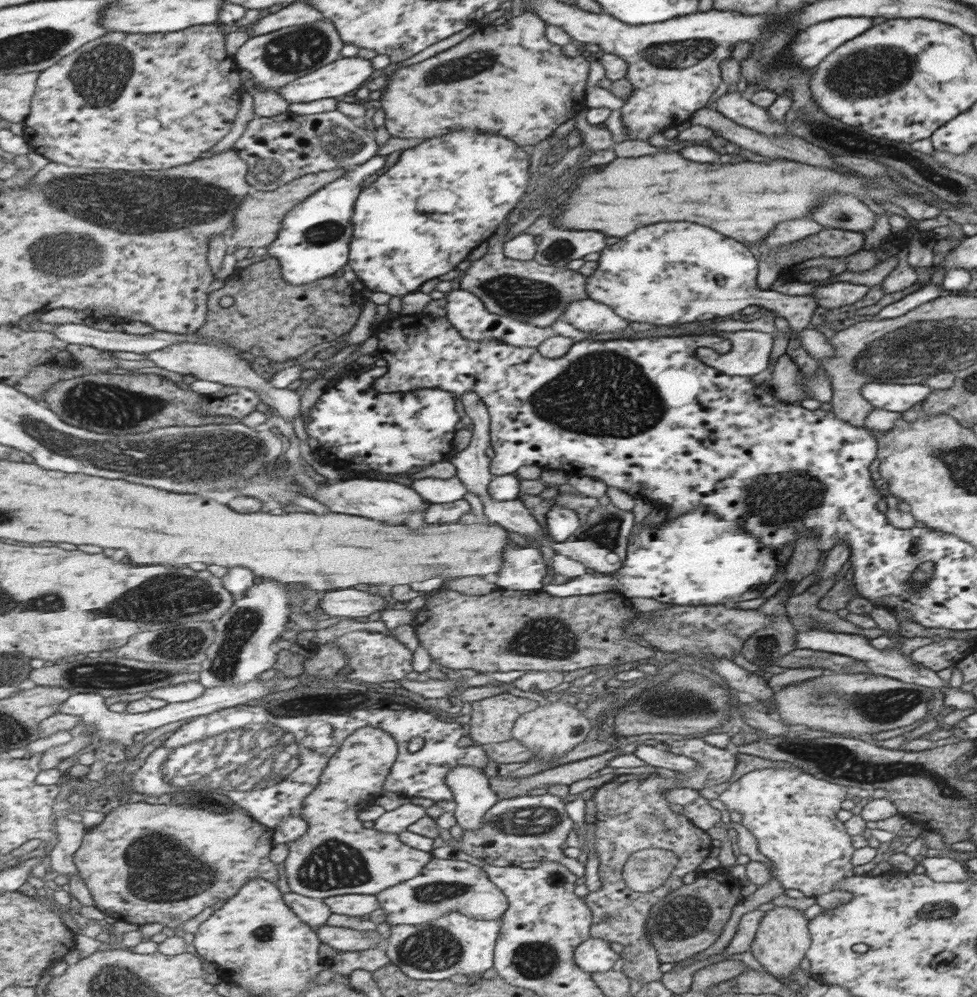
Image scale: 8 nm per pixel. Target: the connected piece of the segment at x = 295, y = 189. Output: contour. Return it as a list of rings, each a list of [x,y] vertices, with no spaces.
[[[346,168],[324,170],[318,173],[306,174],[289,184],[281,186],[277,190],[254,190],[249,193],[245,197],[245,202],[241,203],[241,208],[237,211],[237,217],[233,221],[233,229],[231,229],[229,235],[230,243],[233,243],[237,248],[249,248],[251,250],[269,248],[279,238],[285,217],[293,208],[305,203],[307,198],[319,192],[324,186],[341,178],[346,172],[348,172]]]

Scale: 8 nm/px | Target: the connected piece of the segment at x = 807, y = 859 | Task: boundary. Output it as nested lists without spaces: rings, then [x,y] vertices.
[[[789,767],[786,769],[763,769],[755,770],[740,776],[738,779],[730,779],[729,787],[723,790],[717,797],[723,804],[724,808],[730,812],[739,812],[741,814],[740,824],[753,834],[758,851],[771,861],[771,868],[775,878],[780,882],[783,890],[793,888],[801,891],[805,897],[815,898],[820,894],[825,894],[834,889],[836,882],[845,877],[853,876],[853,847],[852,835],[847,832],[845,822],[841,822],[841,806],[845,806],[845,798],[849,798],[849,786],[841,786],[839,783],[832,783],[825,779],[815,778],[812,774],[807,774],[800,769]]]

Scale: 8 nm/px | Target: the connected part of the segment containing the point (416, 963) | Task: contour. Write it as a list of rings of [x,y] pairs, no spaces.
[[[449,911],[432,920],[429,926],[391,926],[385,950],[395,966],[399,966],[405,975],[413,979],[447,981],[455,974],[471,977],[483,974],[495,964],[495,944],[499,930],[498,920],[477,920],[459,911]]]

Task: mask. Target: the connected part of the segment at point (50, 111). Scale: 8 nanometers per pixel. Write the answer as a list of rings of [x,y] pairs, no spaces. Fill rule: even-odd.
[[[218,24],[197,25],[185,30],[172,33],[157,34],[129,34],[128,32],[112,32],[96,41],[85,43],[81,48],[62,58],[55,66],[44,70],[38,79],[36,94],[33,97],[32,113],[24,122],[23,135],[28,140],[33,150],[46,156],[50,161],[87,168],[92,171],[100,169],[118,170],[119,172],[139,172],[140,170],[167,170],[181,165],[188,165],[200,159],[207,150],[211,150],[221,138],[225,138],[233,122],[237,118],[239,104],[227,104],[227,102],[239,102],[241,100],[241,76],[234,56],[229,56],[225,50],[225,36],[219,30]]]

